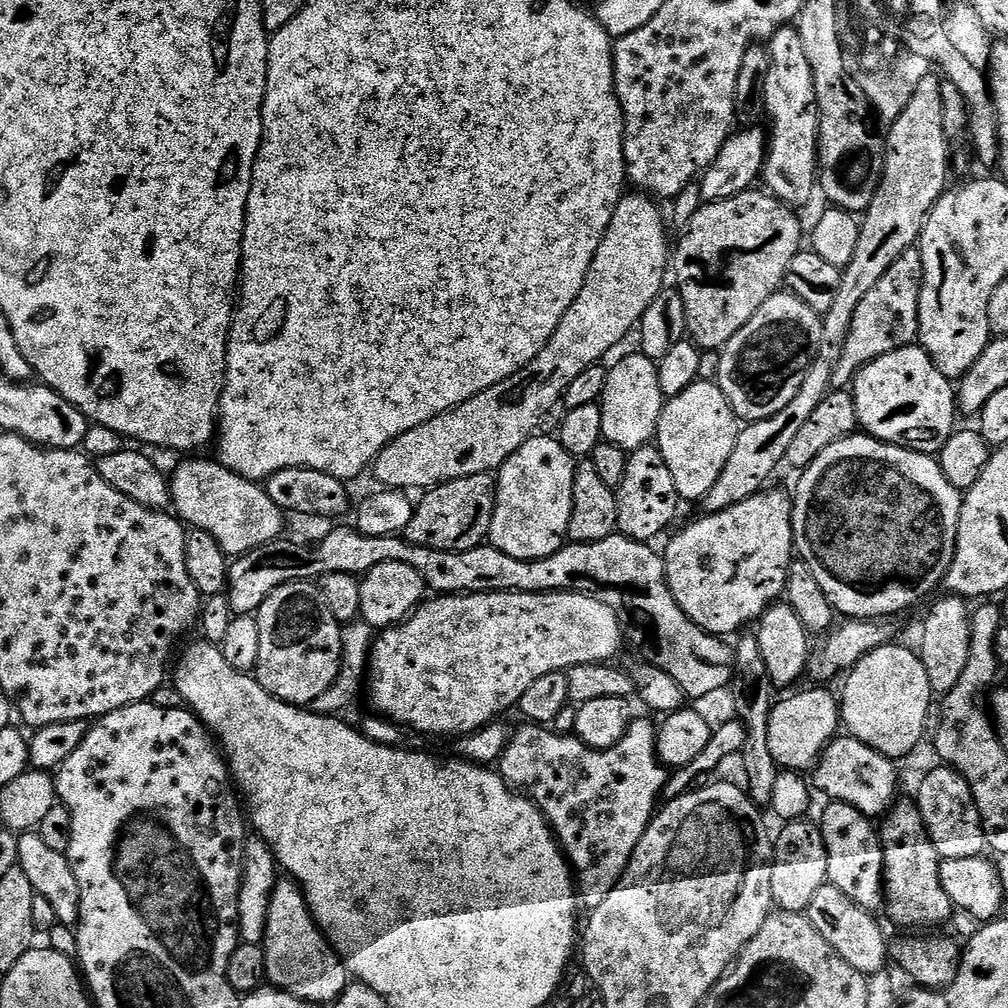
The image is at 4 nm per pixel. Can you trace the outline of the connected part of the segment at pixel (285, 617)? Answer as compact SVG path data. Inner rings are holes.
M296 580L292 584L283 584L262 602L255 613L258 626L258 662L254 669L257 682L274 698L287 704L308 706L319 695L330 689L330 684L338 676L342 640L342 624L335 620L334 614L326 608L323 596L315 583Z

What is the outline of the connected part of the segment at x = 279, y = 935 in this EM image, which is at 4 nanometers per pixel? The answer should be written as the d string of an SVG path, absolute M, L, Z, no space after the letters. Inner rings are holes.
M280 878L270 898L266 934L262 945L266 958L266 980L271 987L289 992L313 1006L331 1005L347 990L350 977L335 948L320 931L300 885L291 878Z

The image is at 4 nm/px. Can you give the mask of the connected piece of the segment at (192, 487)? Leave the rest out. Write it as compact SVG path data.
M186 458L169 479L175 515L191 529L206 531L221 551L237 558L278 540L286 526L283 509L259 483L237 475L219 461Z

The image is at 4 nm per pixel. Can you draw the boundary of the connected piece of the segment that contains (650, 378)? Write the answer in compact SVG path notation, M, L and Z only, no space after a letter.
M624 356L613 368L607 369L606 386L599 398L600 413L602 414L602 437L616 448L621 448L624 454L651 445L656 438L656 427L666 403L666 397L659 385L657 361L648 356Z

